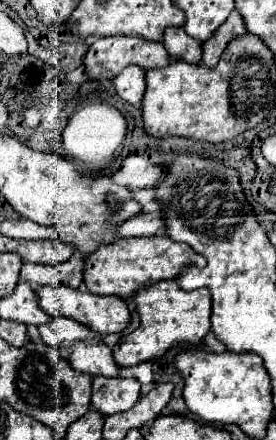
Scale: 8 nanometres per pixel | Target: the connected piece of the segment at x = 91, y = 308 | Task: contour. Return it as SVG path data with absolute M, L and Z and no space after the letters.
M43 285L35 289L37 299L39 299L39 307L51 315L51 317L69 317L75 319L103 335L107 333L117 333L123 331L129 323L129 307L123 299L119 299L117 295L91 295L89 291L77 291L77 289L69 289L69 287L51 287L51 285Z

